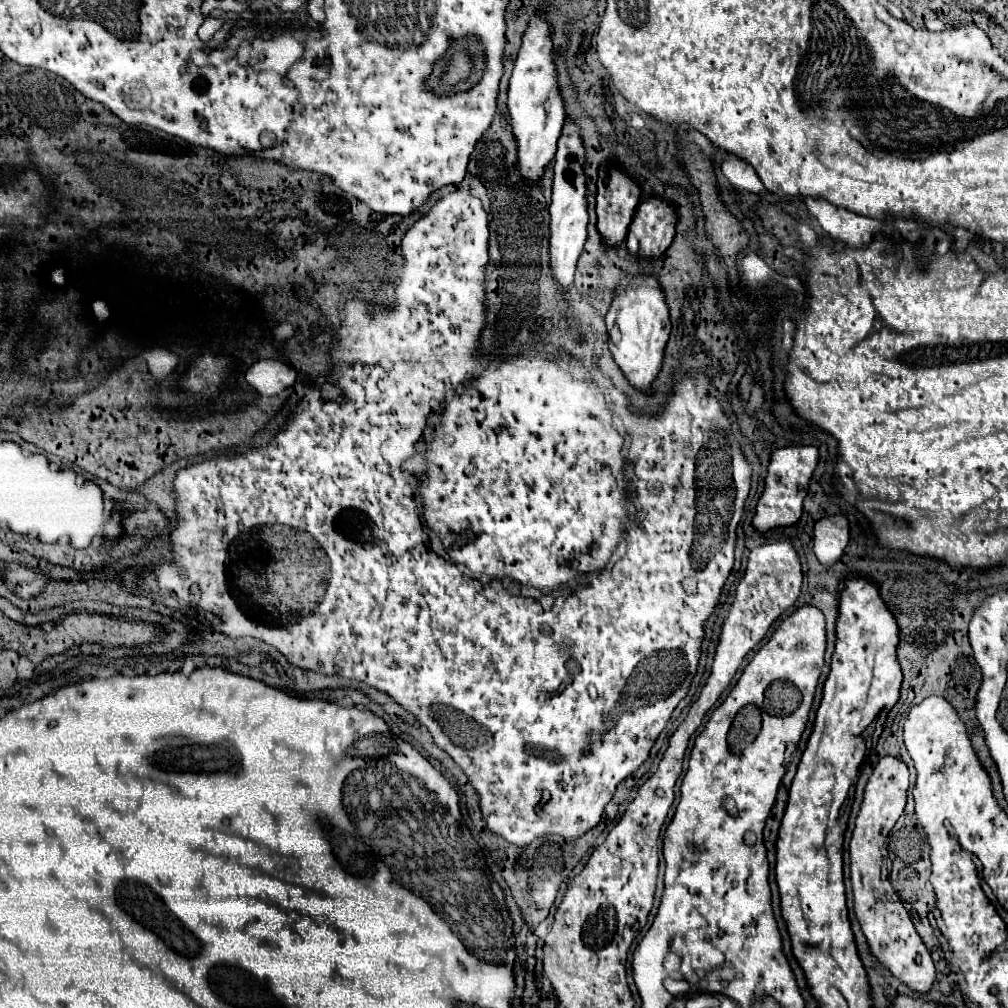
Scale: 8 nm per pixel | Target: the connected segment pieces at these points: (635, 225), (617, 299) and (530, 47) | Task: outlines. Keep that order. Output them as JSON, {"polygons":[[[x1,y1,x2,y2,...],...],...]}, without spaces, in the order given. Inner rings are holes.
{"polygons":[[[644,198,626,236,628,252,638,258,660,258,676,234,676,212,660,198]],[[654,276,624,278,616,290,610,312,606,314,606,326,608,348,626,380,636,390,650,394,652,384,662,370,664,350,670,338,670,316,664,302,664,292,660,290,660,282,656,282]],[[534,18,528,26,522,48,518,52,510,84,508,84,508,112,510,112,510,126,518,148,518,172,524,182,538,184,544,176,546,166,556,156,556,144,564,128,564,106,556,86,556,68,552,62,552,42,550,42,550,26]]]}

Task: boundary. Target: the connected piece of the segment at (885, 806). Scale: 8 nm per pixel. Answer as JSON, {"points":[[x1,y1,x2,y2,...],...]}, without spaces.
{"points":[[894,756,882,758,864,790,864,802,856,818,856,828,850,842,850,872,852,872,852,890,854,890,854,912,862,926,862,932,870,944,872,954,902,982,912,986,918,992,928,992,934,978,934,962,930,958,928,948,922,938,914,930,910,914,894,894,888,874,892,868,892,860,888,856,886,838,902,816,906,806,908,792,908,766]]}

